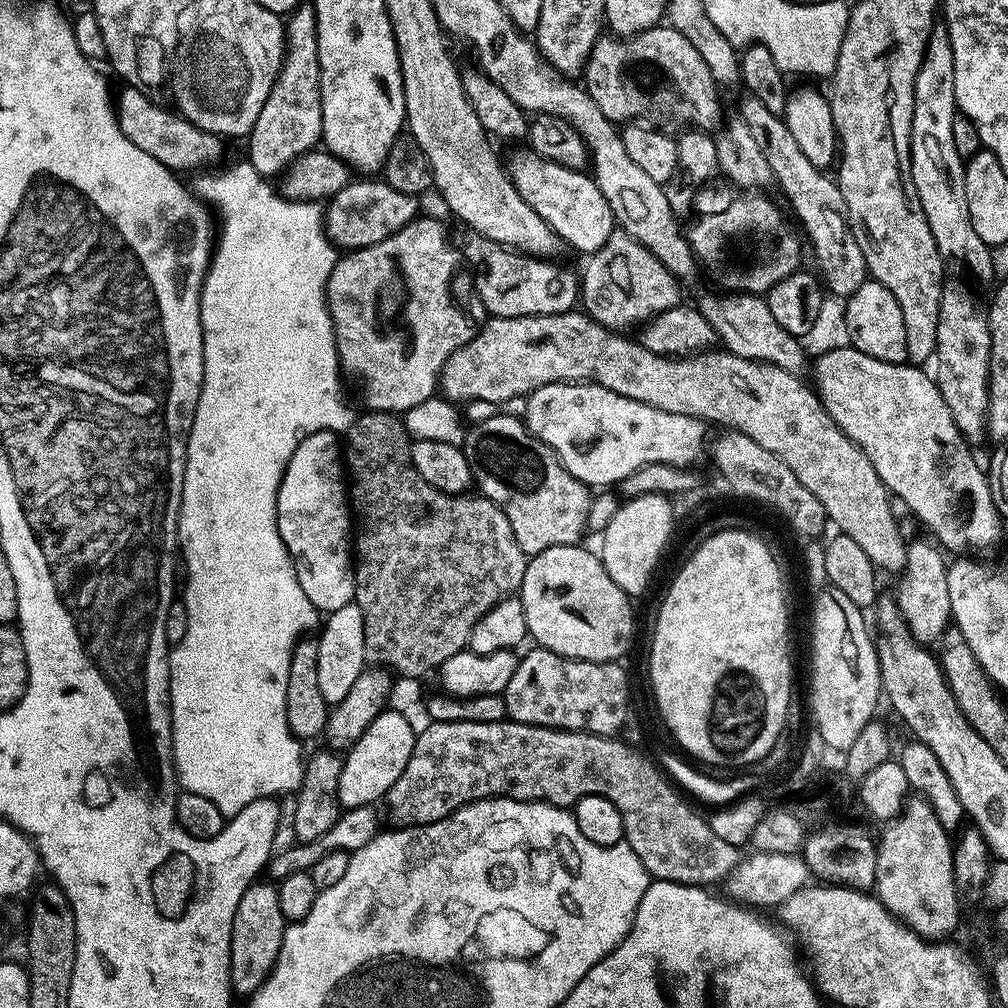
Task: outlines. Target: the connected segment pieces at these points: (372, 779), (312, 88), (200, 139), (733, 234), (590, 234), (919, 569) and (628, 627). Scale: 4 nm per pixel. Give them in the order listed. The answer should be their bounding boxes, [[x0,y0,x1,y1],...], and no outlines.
[[338,708,416,810],[246,11,322,178],[118,87,221,174],[687,190,801,294],[506,150,614,254],[894,539,952,646],[518,544,633,664]]

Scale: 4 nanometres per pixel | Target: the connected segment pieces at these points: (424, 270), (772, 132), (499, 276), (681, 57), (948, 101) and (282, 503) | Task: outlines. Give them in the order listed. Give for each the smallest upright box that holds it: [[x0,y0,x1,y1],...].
[[328,215,464,414],[738,94,869,298],[462,234,578,318],[582,26,722,130],[911,26,996,280],[276,432,356,614]]

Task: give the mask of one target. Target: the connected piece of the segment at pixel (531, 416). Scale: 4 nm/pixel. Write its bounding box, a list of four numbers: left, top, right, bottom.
[522,382,706,490]

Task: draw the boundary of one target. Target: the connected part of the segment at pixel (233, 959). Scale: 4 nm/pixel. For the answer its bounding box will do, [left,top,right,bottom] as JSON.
[228,882,286,993]

